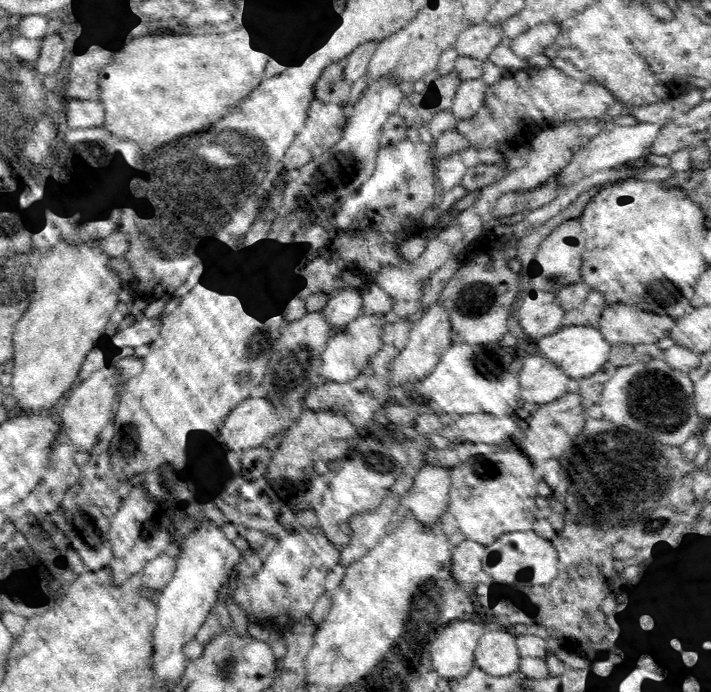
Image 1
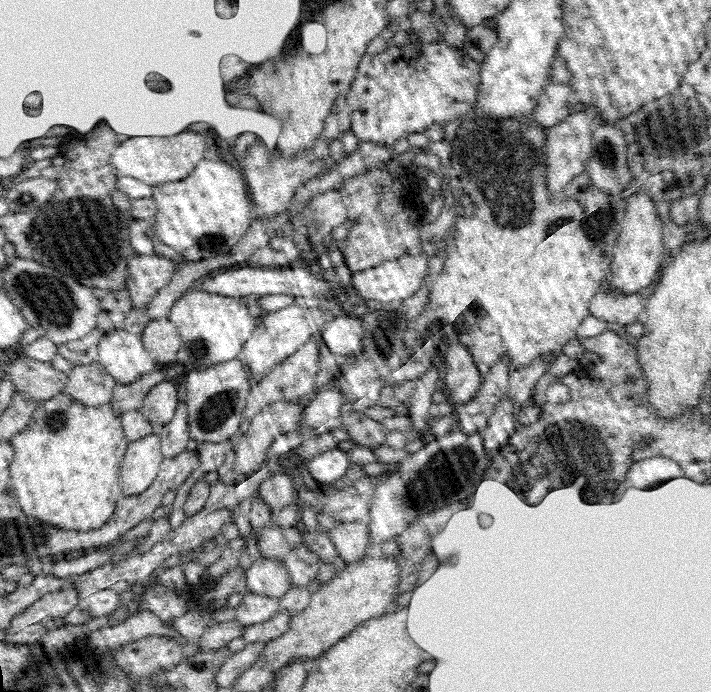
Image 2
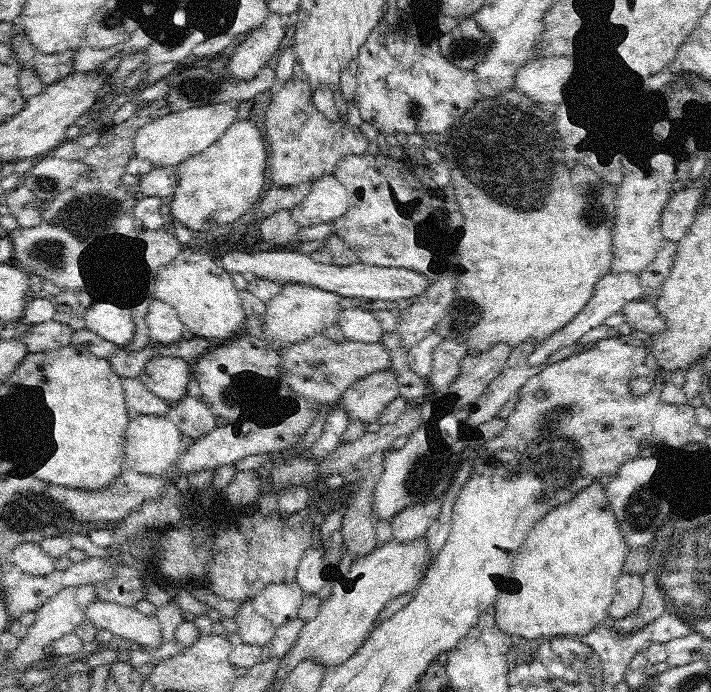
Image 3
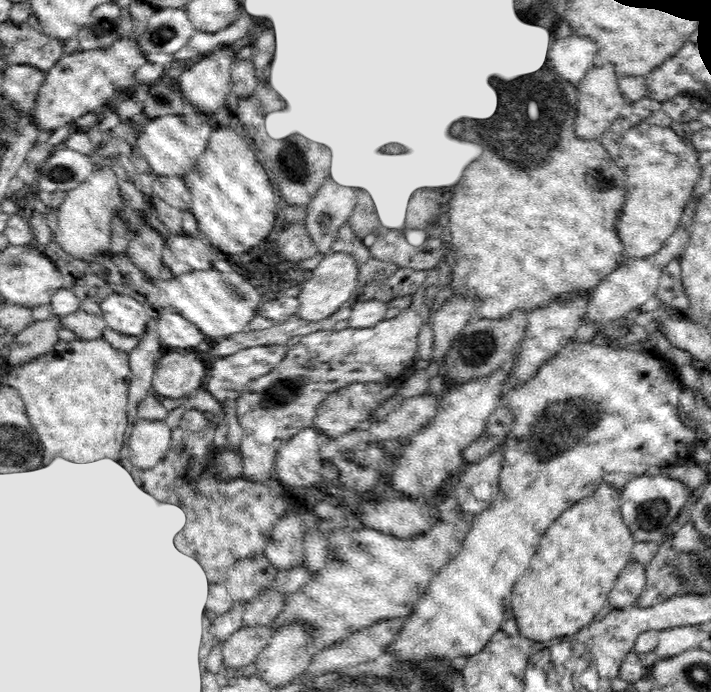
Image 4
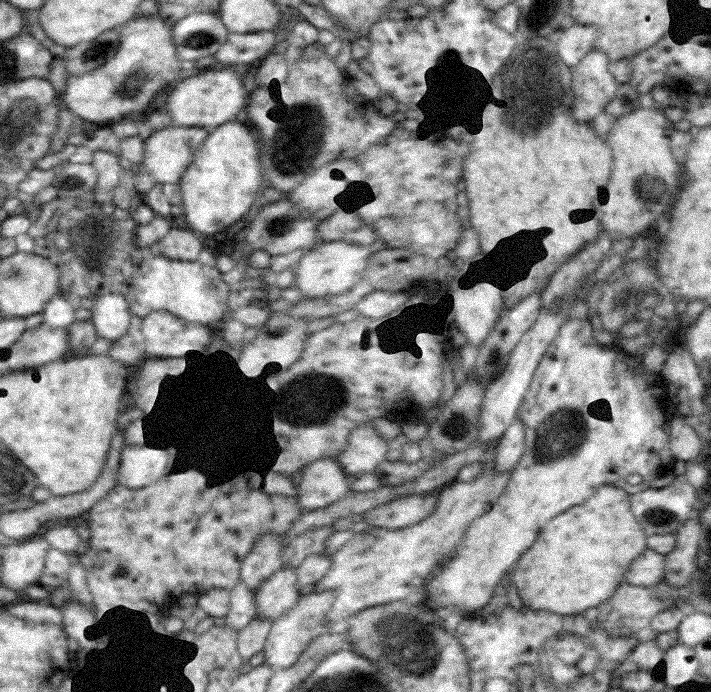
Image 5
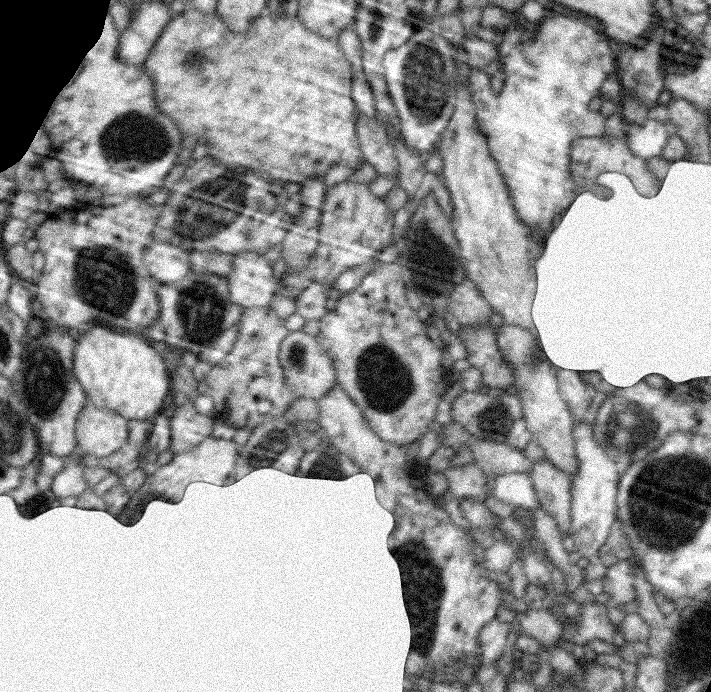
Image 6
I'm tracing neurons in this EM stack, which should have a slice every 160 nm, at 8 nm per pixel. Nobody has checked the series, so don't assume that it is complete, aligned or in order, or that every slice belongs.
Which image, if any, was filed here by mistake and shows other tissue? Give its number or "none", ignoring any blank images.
none

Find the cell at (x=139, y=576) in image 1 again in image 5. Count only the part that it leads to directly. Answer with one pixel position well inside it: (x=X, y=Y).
(x=575, y=44)

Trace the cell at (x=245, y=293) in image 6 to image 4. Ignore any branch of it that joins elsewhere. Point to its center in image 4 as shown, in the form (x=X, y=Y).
(x=331, y=286)

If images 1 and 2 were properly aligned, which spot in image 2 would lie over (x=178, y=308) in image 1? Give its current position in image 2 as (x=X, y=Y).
(x=555, y=367)

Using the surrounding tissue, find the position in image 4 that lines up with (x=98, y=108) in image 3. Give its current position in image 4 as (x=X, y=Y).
(x=99, y=100)

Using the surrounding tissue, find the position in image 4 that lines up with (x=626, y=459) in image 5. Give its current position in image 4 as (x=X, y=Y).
(x=640, y=445)

